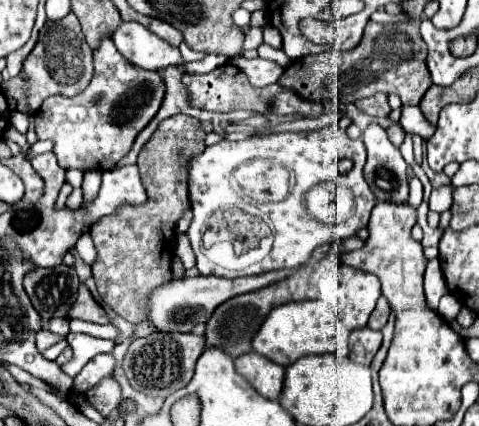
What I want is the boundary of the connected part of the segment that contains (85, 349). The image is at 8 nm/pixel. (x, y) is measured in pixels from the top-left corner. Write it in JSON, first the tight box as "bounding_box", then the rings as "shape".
{"bounding_box":[61,333,117,377],"shape":[[[69,333],[67,341],[69,341],[69,345],[71,345],[71,349],[73,349],[75,355],[61,369],[67,375],[71,375],[71,377],[75,377],[91,357],[95,357],[97,353],[109,353],[117,345],[113,339],[107,341],[107,339],[99,339],[99,337],[85,335],[85,333]]]}

